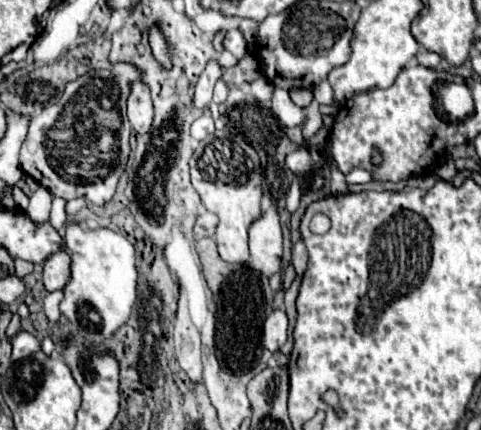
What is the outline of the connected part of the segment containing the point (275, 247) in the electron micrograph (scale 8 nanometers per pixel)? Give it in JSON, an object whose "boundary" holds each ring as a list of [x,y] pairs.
{"boundary":[[[276,204],[250,224],[250,256],[252,264],[264,276],[280,272],[282,258],[282,224]]]}

